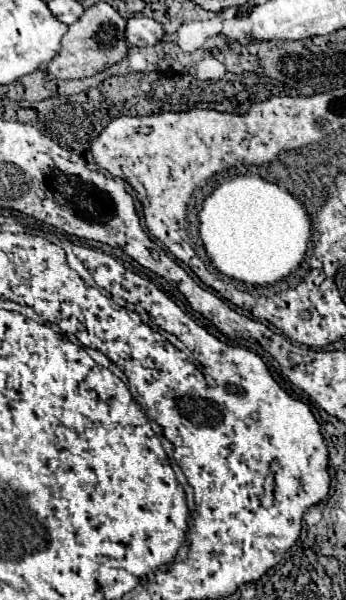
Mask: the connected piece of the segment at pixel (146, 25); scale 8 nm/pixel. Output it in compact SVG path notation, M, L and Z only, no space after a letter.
M140 16L140 18L130 18L128 20L126 36L128 36L128 42L132 46L150 46L150 44L162 42L166 32L164 32L162 24L156 22L154 18Z

